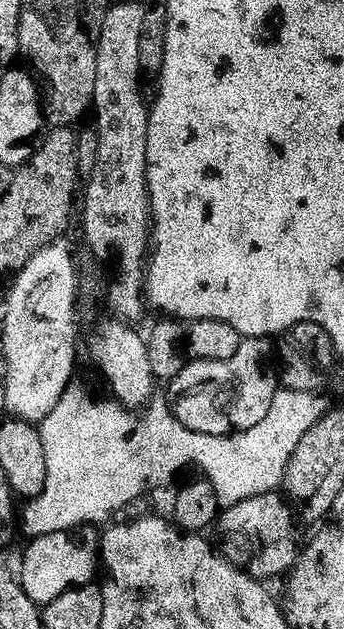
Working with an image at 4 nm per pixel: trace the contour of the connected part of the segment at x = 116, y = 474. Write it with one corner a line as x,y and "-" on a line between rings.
68,386
52,413
37,424
44,445
46,476
44,489
20,507
20,527
22,523
26,537
82,529
85,523
105,524
145,491
164,486
189,463
199,467
199,472
216,489
219,508
236,505
244,497
256,497
256,493
273,491
281,484
288,461
304,433
328,410
325,397
318,391
279,386
264,421
247,431
213,435
198,433
180,422
170,412
165,398
151,398
142,416
116,398
107,398
93,399
84,388

